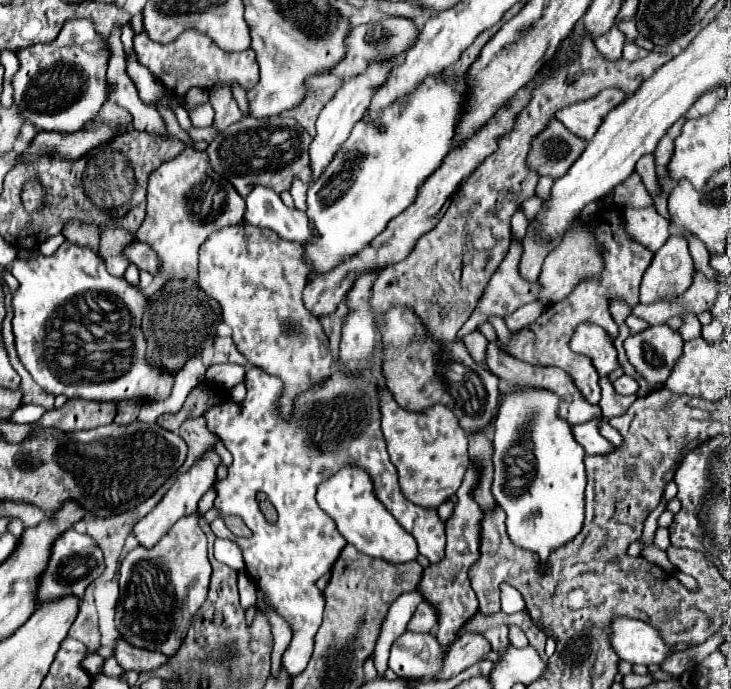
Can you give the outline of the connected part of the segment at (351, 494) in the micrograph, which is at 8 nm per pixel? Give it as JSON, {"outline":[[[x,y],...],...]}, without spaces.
{"outline":[[[342,467],[336,475],[326,479],[318,487],[318,505],[336,521],[338,531],[348,543],[352,543],[360,553],[384,559],[388,563],[408,563],[418,557],[416,539],[404,531],[396,519],[386,511],[386,507],[376,499],[374,487],[366,471],[358,467]]]}

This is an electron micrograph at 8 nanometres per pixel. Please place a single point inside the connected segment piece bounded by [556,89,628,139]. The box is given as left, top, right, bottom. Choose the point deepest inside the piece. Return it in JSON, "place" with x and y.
{"place":[584,118]}

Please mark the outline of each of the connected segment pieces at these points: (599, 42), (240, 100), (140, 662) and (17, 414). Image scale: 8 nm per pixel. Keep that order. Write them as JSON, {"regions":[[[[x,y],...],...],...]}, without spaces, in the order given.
{"regions":[[[[612,27],[606,35],[596,39],[596,47],[598,51],[606,57],[606,59],[618,59],[622,57],[622,47],[626,43],[626,35],[622,35],[622,31],[618,27]]],[[[234,85],[232,87],[232,95],[234,95],[234,99],[238,104],[239,109],[245,116],[249,115],[249,102],[247,99],[246,91],[242,89],[242,87],[238,87],[238,85]]],[[[124,639],[118,641],[116,649],[114,649],[114,657],[118,661],[118,665],[124,671],[136,669],[136,671],[154,671],[158,665],[166,663],[168,657],[160,655],[158,651],[146,651],[146,649],[138,649],[130,643],[126,643]]],[[[22,405],[22,407],[18,407],[18,411],[14,411],[14,415],[10,417],[10,421],[16,421],[16,423],[32,423],[38,417],[42,417],[42,413],[44,413],[42,407]]]]}

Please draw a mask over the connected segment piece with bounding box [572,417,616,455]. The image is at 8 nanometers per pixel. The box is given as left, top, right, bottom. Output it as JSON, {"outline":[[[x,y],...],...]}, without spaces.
{"outline":[[[594,417],[586,423],[580,423],[580,425],[572,427],[574,439],[584,447],[586,455],[608,455],[610,451],[616,449],[610,441],[606,441],[600,435],[600,431],[598,431],[600,423],[602,423],[602,417]]]}

